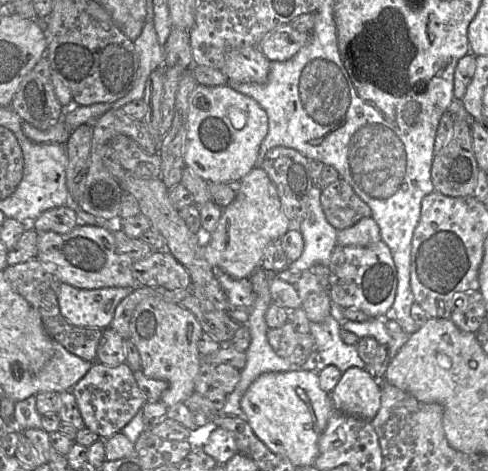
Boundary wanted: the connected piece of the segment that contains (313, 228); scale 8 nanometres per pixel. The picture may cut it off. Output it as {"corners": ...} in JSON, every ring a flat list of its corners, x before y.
{"corners":[[314,185,309,195,309,206,299,231,304,239,304,250,287,269,309,270,316,265,329,265,331,254,337,245,338,230,326,219,321,204,322,188]]}

